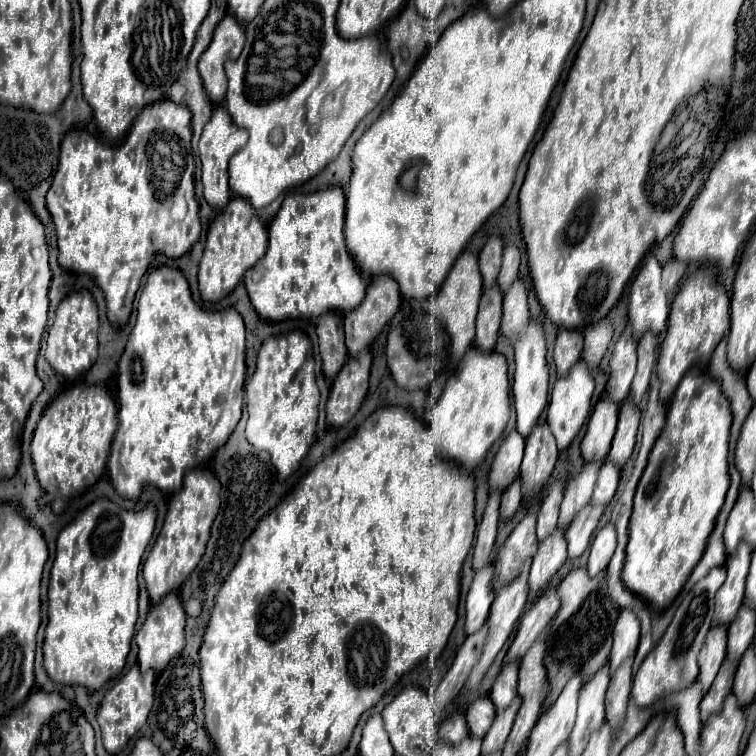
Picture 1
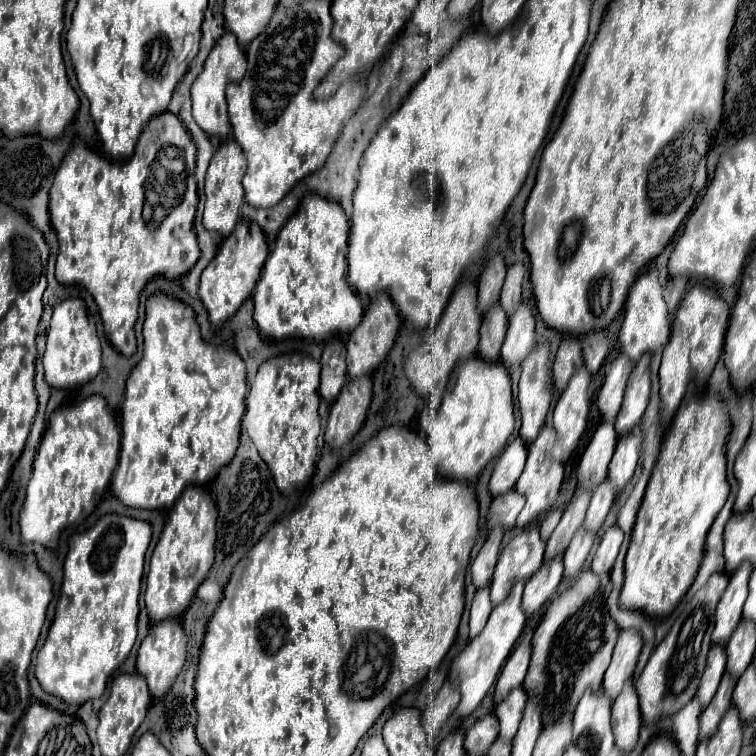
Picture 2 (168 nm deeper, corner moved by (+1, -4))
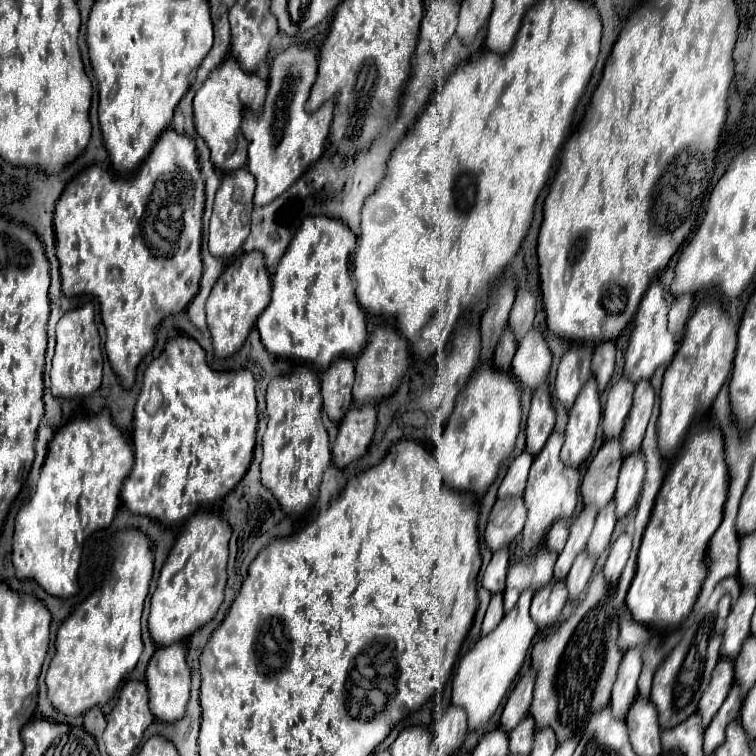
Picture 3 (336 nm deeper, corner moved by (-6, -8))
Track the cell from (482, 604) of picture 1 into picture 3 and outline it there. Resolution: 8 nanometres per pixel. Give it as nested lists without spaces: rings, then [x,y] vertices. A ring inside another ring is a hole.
[[[492,594],[492,600],[488,604],[484,622],[482,622],[482,634],[490,634],[502,620],[504,612],[502,612],[502,594]]]

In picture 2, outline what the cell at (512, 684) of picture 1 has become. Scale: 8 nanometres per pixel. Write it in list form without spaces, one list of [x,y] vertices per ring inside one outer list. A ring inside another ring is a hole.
[[[515,688],[495,710],[495,716],[499,718],[501,724],[501,732],[499,738],[505,742],[513,742],[517,730],[519,730],[519,722],[523,718],[523,710],[525,710],[525,702],[527,702],[527,694],[523,688]]]

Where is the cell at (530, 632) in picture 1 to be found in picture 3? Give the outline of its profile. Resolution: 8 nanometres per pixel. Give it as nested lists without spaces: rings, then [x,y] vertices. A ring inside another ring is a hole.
[[[530,670],[526,674],[522,674],[514,686],[514,690],[510,692],[502,716],[500,716],[500,726],[506,732],[512,732],[512,728],[516,728],[516,724],[528,714],[530,710],[530,702],[532,702],[532,688],[534,688],[534,678],[536,672]]]

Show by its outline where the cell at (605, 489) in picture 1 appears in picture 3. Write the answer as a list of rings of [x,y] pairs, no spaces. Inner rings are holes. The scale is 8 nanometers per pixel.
[[[608,502],[596,516],[596,524],[594,524],[594,530],[592,530],[592,536],[588,540],[588,552],[594,554],[596,558],[606,550],[606,546],[610,544],[610,536],[612,536],[612,530],[614,530],[614,524],[616,524],[616,514],[614,514],[614,508],[616,504],[614,502]]]

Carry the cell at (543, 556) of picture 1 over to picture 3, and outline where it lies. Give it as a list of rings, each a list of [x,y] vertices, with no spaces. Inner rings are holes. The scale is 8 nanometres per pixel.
[[[548,582],[544,588],[540,588],[534,598],[532,598],[532,606],[530,606],[530,618],[536,622],[536,626],[544,628],[544,626],[552,626],[564,604],[568,598],[568,590],[566,590],[566,582]]]

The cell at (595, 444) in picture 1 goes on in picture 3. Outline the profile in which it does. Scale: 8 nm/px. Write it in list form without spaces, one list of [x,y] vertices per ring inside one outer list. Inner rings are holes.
[[[620,438],[606,440],[602,448],[596,452],[596,456],[592,458],[584,474],[584,480],[580,486],[584,504],[592,504],[594,508],[600,510],[614,498],[620,464],[622,464]]]

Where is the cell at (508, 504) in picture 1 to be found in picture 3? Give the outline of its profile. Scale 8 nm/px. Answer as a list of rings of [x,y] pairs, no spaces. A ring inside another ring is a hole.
[[[522,496],[496,500],[484,532],[486,546],[492,552],[502,546],[508,546],[522,532],[524,522],[526,522],[526,506]]]

